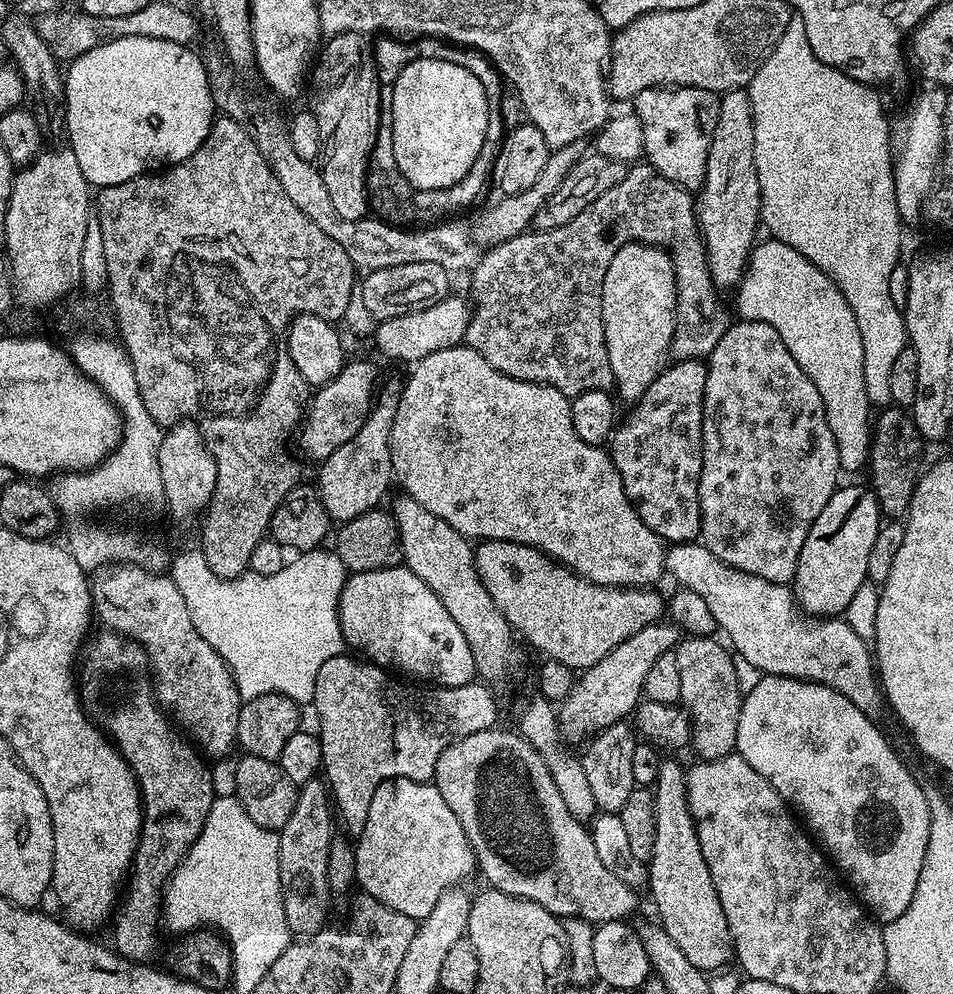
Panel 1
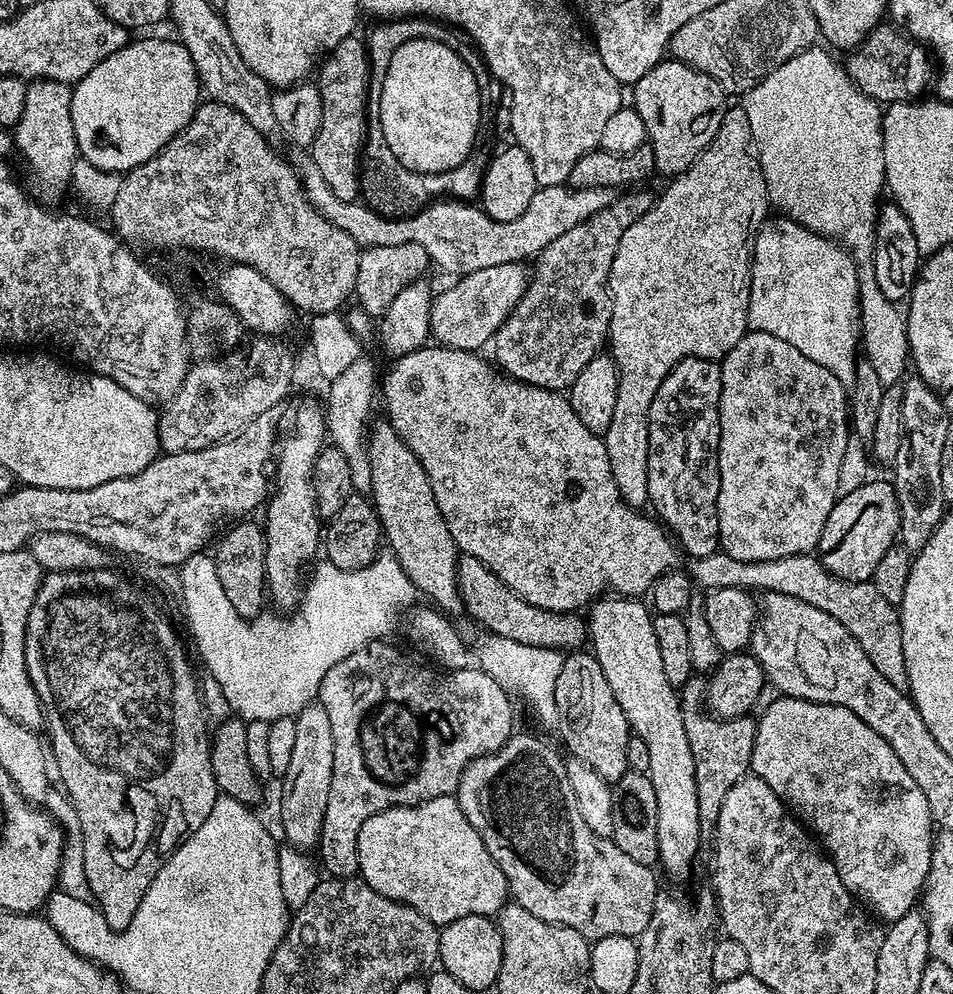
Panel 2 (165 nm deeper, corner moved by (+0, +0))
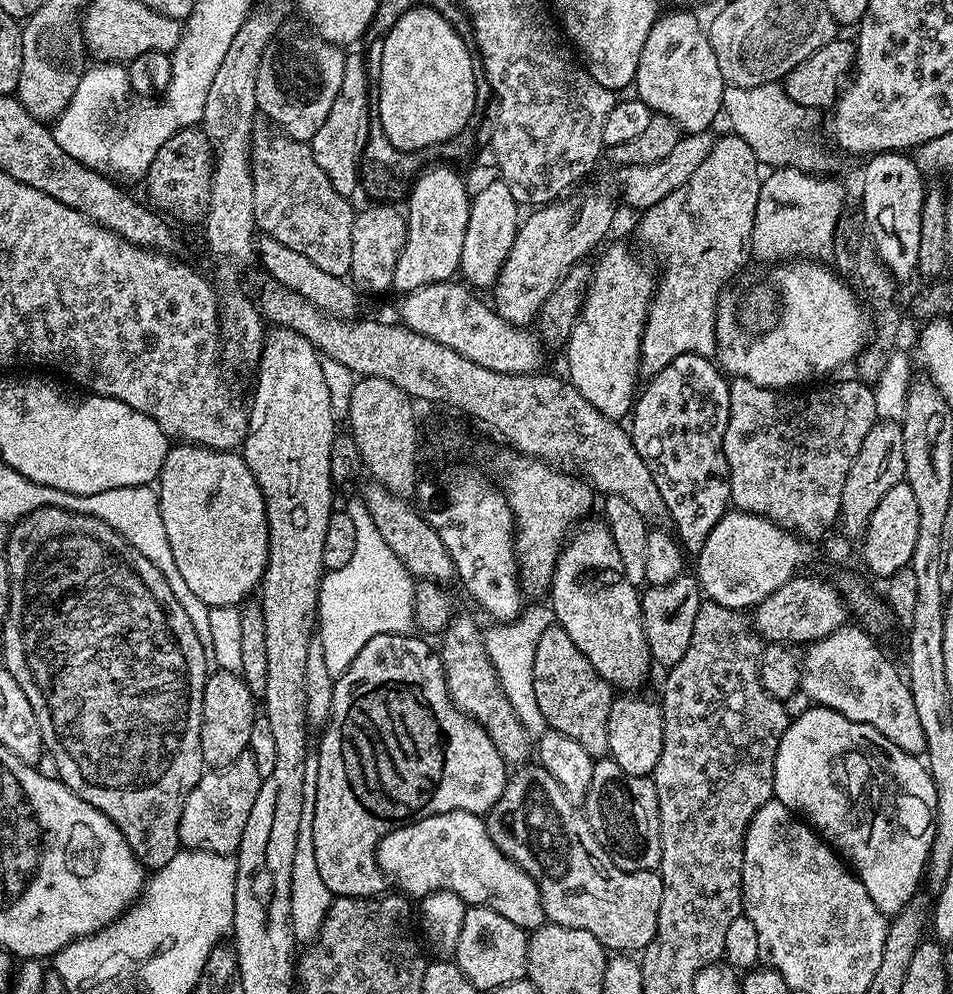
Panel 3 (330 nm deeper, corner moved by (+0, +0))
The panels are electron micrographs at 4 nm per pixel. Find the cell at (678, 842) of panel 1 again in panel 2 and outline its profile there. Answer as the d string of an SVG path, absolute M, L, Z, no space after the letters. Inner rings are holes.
M608 594L597 599L587 612L586 636L590 644L592 640L590 651L598 666L602 666L602 674L606 674L606 682L610 682L614 698L618 706L622 706L622 714L626 714L629 729L635 736L642 738L642 742L646 742L646 750L650 754L652 764L648 767L647 774L650 786L654 786L654 799L658 801L659 867L664 867L665 874L674 883L680 884L692 876L692 867L695 866L696 855L700 852L702 827L698 786L694 778L694 754L690 754L690 742L686 738L681 693L674 686L670 686L670 681L666 678L662 667L662 654L658 651L658 638L654 638L653 613L643 599Z

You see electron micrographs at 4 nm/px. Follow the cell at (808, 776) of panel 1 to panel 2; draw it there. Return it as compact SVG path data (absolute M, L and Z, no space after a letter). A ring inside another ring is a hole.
M781 695L773 705L761 711L756 720L756 737L754 738L750 772L751 775L762 778L762 782L766 782L766 786L770 786L770 790L774 790L774 794L778 794L778 798L783 800L785 805L815 833L824 851L831 856L832 865L838 870L838 878L842 878L842 886L846 886L846 890L857 901L868 900L866 908L869 913L875 914L881 921L891 922L902 918L902 914L906 914L911 908L917 907L928 883L928 871L932 865L934 821L930 814L930 802L926 802L926 794L922 794L918 782L914 782L914 778L910 778L906 766L902 766L902 762L898 762L898 754L894 754L894 750L890 750L886 738L882 738L877 732L870 730L870 726L866 722L862 722L862 718L858 718L858 714L837 704L819 704L809 700L799 700L793 696Z

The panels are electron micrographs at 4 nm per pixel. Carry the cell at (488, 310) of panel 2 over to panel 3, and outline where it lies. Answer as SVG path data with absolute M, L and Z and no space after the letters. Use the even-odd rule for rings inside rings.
M583 188L576 190L581 192L573 191L561 199L552 201L551 204L537 207L529 211L532 212L529 216L527 213L521 219L520 228L516 231L514 238L514 246L498 274L494 289L494 295L496 295L494 307L497 314L506 322L517 326L531 325L539 317L540 308L546 302L546 298L550 298L552 291L559 286L560 279L571 268L581 263L586 258L584 256L592 251L595 253L609 239L608 231L616 220L616 204L612 201L611 194L603 192L600 188Z

